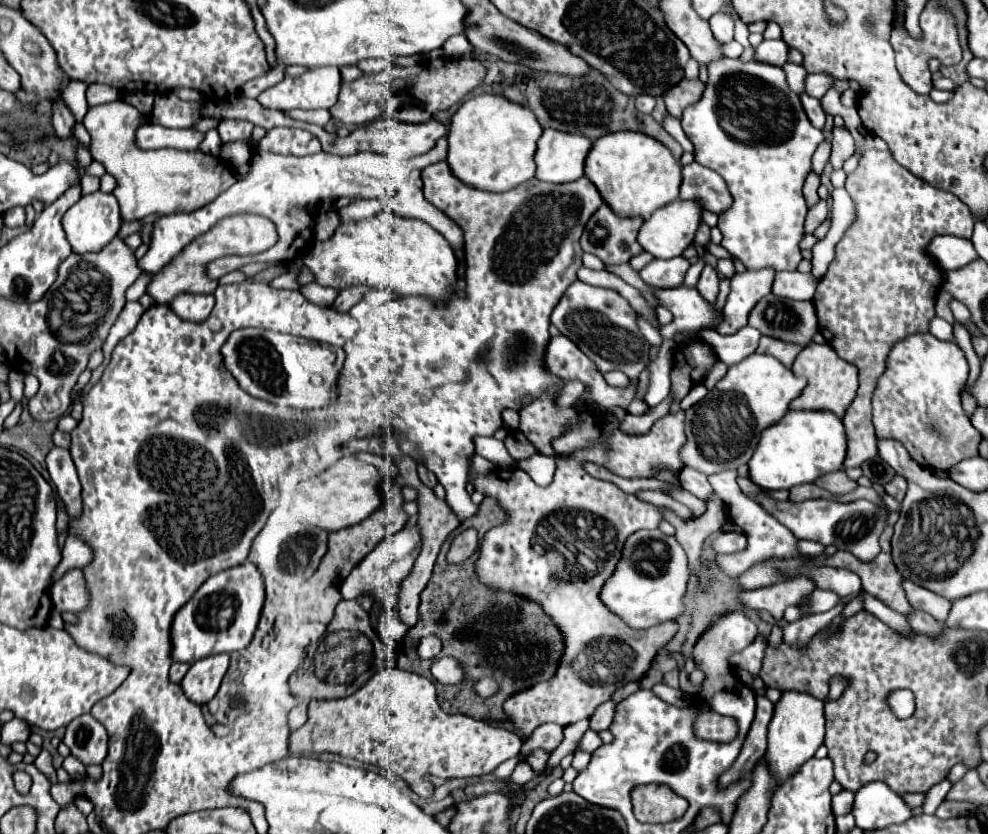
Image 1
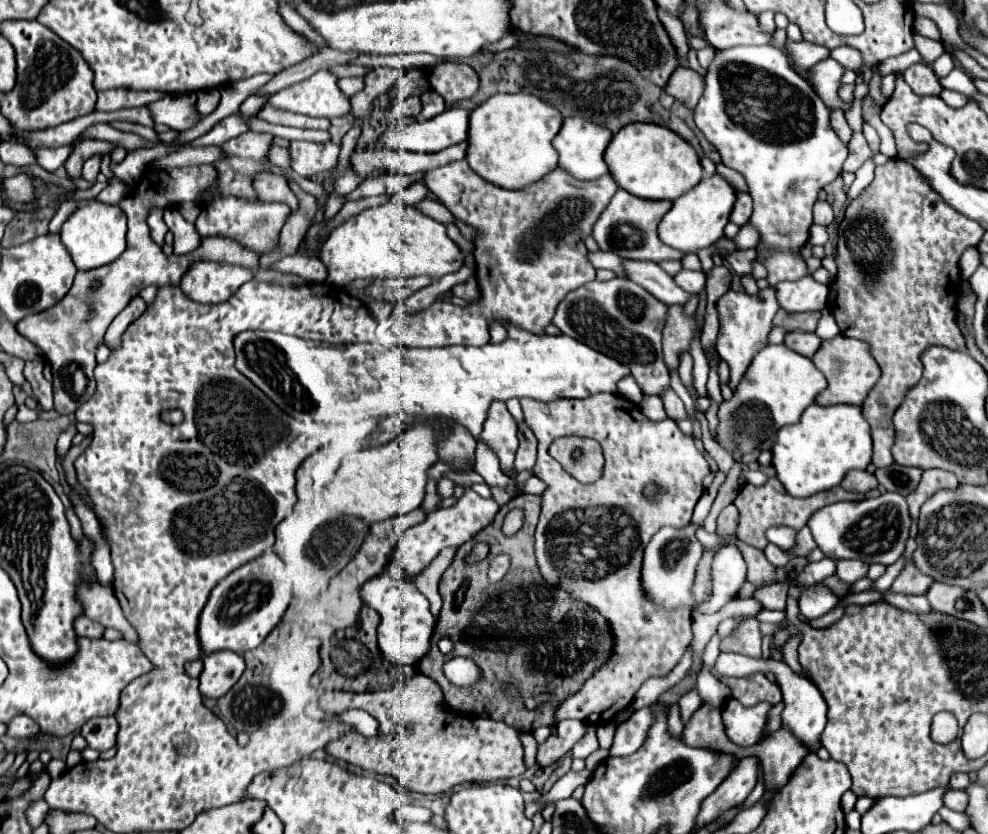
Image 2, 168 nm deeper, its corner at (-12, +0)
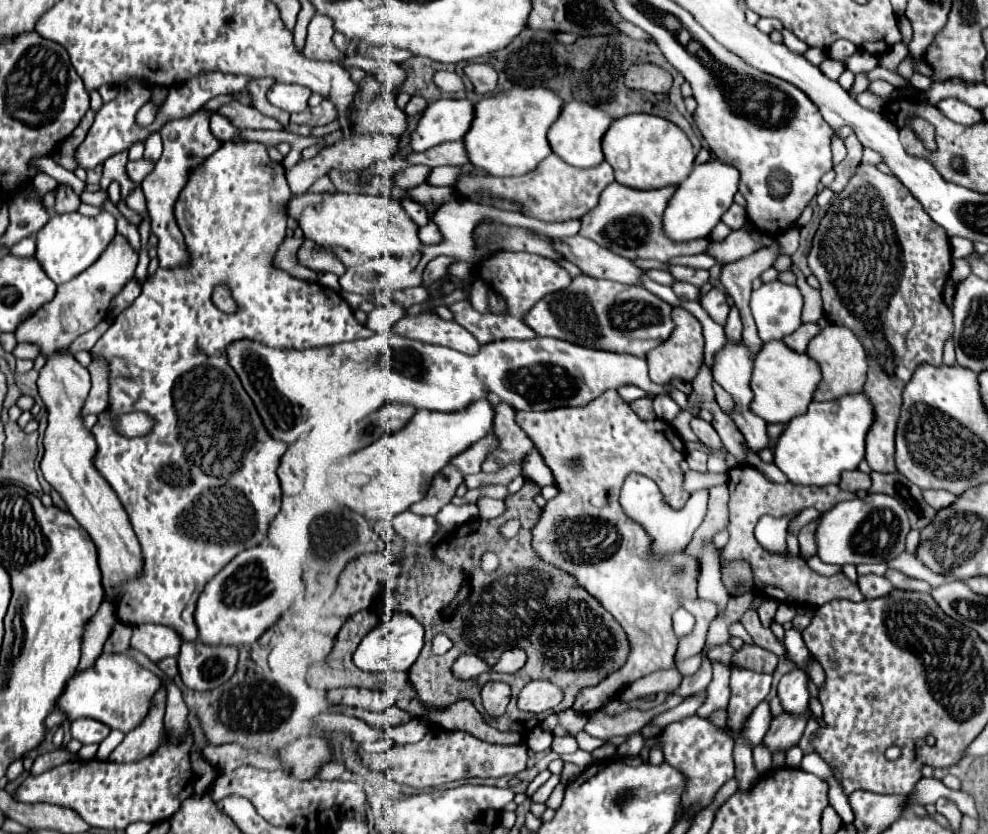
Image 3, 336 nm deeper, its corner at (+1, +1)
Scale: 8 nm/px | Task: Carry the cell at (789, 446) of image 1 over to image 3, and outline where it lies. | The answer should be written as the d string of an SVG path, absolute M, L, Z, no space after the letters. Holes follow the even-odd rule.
M864 391L826 403L812 401L808 411L790 419L784 433L780 435L774 447L778 469L782 469L794 485L838 483L842 471L858 469L858 463L864 459L864 441L874 417L874 405Z

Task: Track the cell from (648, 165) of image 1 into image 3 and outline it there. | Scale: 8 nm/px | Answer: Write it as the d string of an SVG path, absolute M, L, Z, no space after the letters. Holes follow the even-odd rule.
M626 115L616 119L602 141L604 157L612 165L616 181L632 189L658 189L680 185L694 169L694 147L686 133L672 121L656 115Z

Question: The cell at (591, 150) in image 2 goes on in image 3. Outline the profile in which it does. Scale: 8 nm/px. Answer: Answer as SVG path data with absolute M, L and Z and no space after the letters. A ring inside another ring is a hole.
M570 101L570 103L564 105L560 119L552 125L552 129L548 133L550 147L568 165L582 167L582 169L600 165L604 161L602 137L604 137L604 133L610 127L612 121L614 119L606 111L602 111L600 107L594 107L594 105L588 105L588 103L582 103L582 101Z

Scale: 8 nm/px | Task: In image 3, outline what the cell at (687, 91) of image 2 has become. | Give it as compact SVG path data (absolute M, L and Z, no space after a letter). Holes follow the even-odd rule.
M634 63L626 71L626 87L650 93L668 93L672 87L672 75L654 63Z

